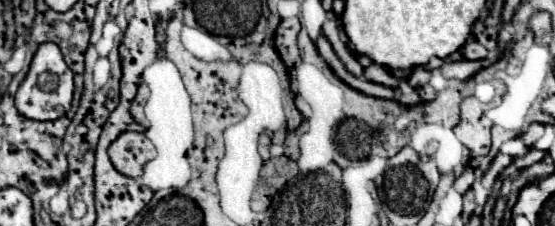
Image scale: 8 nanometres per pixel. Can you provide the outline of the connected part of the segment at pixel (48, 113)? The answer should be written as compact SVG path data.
M46 42L38 47L38 51L34 53L34 59L30 63L30 71L26 75L26 79L22 81L22 85L18 87L16 93L16 109L30 119L36 121L50 121L50 119L60 119L70 111L70 103L72 103L72 71L66 65L59 47L52 42Z

